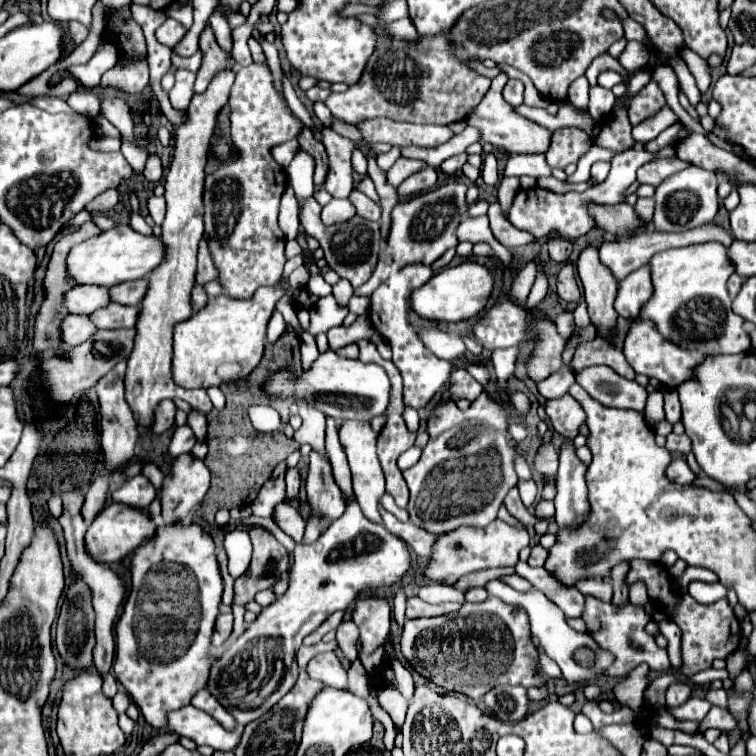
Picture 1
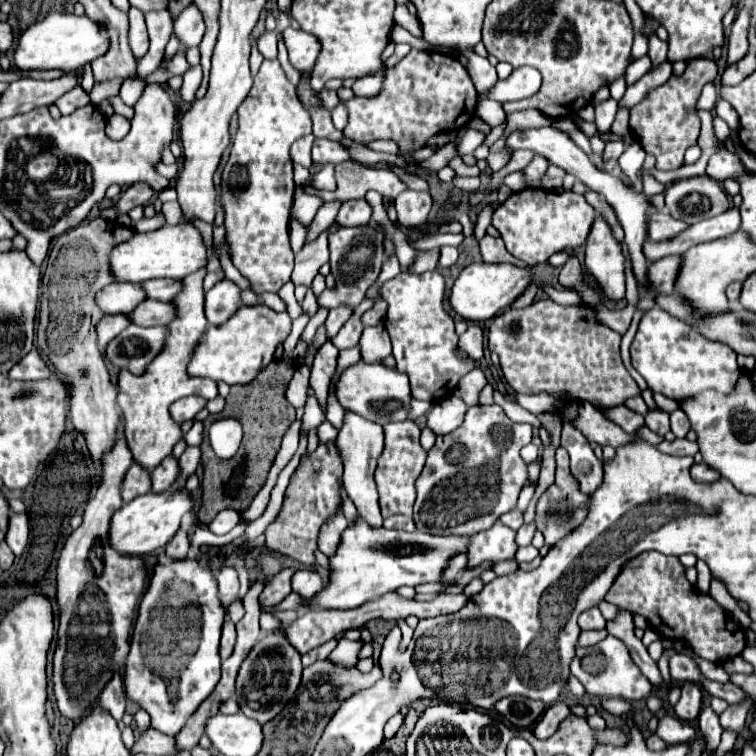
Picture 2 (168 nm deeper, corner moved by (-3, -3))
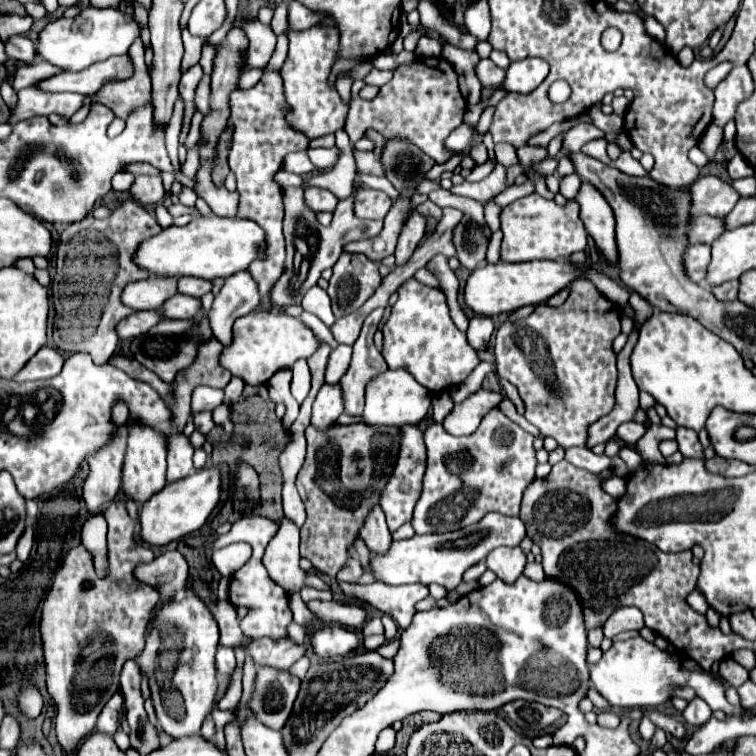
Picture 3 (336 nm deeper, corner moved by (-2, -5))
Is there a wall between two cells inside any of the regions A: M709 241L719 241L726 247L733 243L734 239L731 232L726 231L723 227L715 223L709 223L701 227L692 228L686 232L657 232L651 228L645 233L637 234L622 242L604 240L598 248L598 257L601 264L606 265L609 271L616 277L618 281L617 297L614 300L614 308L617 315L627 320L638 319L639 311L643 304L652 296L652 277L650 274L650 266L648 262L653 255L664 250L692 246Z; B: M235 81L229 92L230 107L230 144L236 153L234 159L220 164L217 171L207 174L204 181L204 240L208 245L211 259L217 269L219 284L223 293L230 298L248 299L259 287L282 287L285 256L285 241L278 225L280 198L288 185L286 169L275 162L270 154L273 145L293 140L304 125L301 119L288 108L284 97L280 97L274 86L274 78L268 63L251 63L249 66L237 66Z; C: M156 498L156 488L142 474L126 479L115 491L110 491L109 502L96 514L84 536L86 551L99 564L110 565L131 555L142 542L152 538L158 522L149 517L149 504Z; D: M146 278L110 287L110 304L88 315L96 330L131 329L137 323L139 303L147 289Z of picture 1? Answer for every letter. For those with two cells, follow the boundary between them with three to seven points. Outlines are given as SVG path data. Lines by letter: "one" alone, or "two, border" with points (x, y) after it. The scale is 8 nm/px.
A: two, border (647, 265), (630, 271), (618, 281)
B: one
C: two, border (109, 502), (115, 501), (146, 511)
D: two, border (110, 303), (116, 302), (137, 307)

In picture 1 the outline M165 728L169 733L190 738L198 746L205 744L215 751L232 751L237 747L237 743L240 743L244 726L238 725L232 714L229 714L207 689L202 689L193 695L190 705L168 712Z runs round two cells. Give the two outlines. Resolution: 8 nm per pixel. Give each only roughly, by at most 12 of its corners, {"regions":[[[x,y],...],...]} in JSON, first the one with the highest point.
{"regions":[[[207,689],[193,695],[190,705],[209,713],[223,729],[238,725]],[[188,705],[168,712],[169,733],[198,746],[232,751],[244,726],[223,729],[209,713]]]}

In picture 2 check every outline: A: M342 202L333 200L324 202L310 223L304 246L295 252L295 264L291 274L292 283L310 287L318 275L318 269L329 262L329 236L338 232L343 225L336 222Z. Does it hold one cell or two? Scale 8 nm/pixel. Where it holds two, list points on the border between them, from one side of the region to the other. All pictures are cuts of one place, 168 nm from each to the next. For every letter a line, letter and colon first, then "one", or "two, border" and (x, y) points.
A: two, border (335, 222), (331, 223), (315, 239), (305, 242)

